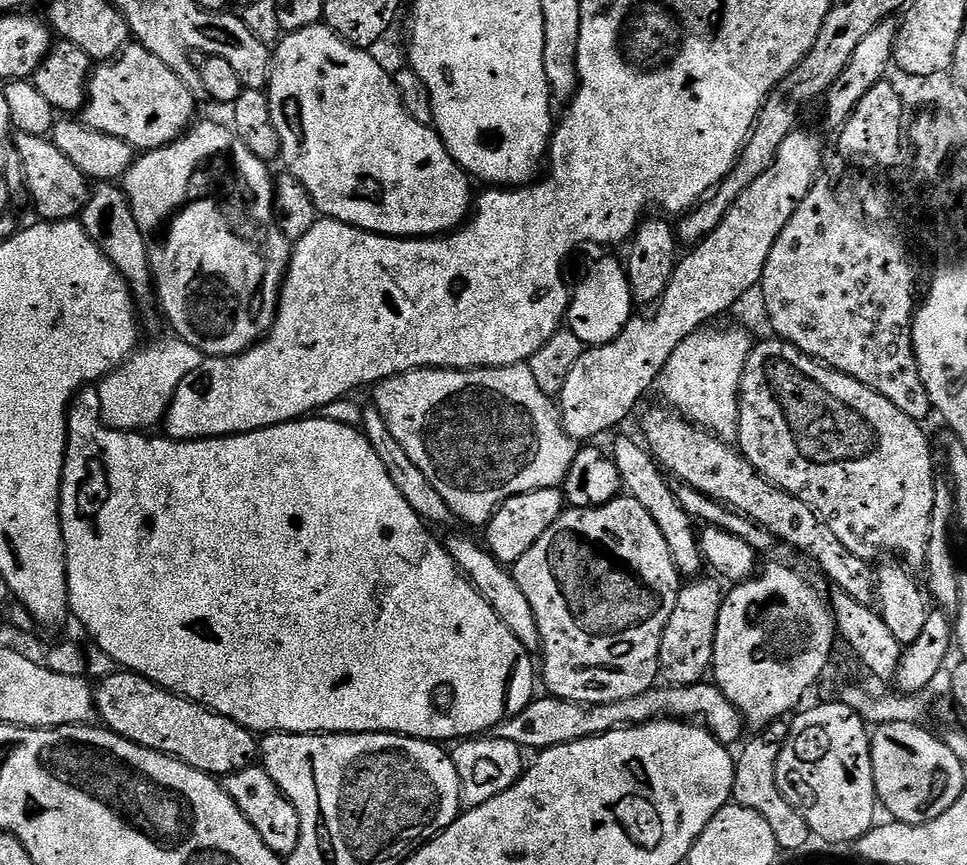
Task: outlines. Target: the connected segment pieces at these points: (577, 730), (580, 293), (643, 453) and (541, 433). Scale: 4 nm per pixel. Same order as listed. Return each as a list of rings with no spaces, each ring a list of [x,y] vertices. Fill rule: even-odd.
[[[712,682],[695,684],[685,688],[657,686],[634,698],[626,698],[622,702],[606,702],[605,704],[579,704],[569,700],[559,700],[557,696],[547,694],[541,696],[541,700],[540,697],[533,698],[518,714],[503,720],[494,730],[495,739],[514,742],[519,748],[534,746],[543,750],[585,740],[591,736],[601,736],[619,728],[633,728],[639,724],[649,724],[651,720],[665,718],[699,722],[711,732],[714,738],[718,738],[718,742],[729,746],[739,745],[745,739],[746,721],[744,715],[734,706],[734,702],[730,702],[730,698],[726,698],[726,694],[722,694],[722,690]]]
[[[608,256],[605,260],[598,261],[592,268],[592,277],[585,284],[574,288],[571,293],[566,328],[585,346],[595,346],[618,338],[618,334],[622,334],[626,322],[631,320],[633,315],[634,301],[625,265]]]
[[[620,436],[610,447],[610,455],[618,466],[620,483],[626,489],[627,495],[632,499],[642,502],[646,514],[658,522],[658,530],[662,530],[662,538],[666,538],[666,546],[670,546],[670,554],[674,558],[676,568],[681,577],[696,578],[701,575],[700,568],[705,567],[704,556],[700,552],[700,537],[697,525],[692,517],[686,515],[676,497],[673,485],[663,468],[656,463],[652,453],[639,439],[631,440],[628,436]],[[696,527],[696,528],[695,528]]]
[[[527,363],[516,364],[513,368],[415,368],[412,372],[403,372],[381,380],[375,385],[374,392],[376,392],[374,406],[381,412],[382,418],[390,428],[390,433],[394,434],[394,438],[409,455],[410,461],[414,462],[448,503],[457,521],[465,520],[468,524],[487,525],[497,508],[511,496],[526,494],[539,488],[560,488],[566,474],[572,469],[578,451],[577,441],[571,440],[566,434],[564,424],[560,421],[557,401],[551,396],[542,394],[542,390],[538,390],[538,381],[534,379],[534,374],[528,369]]]

